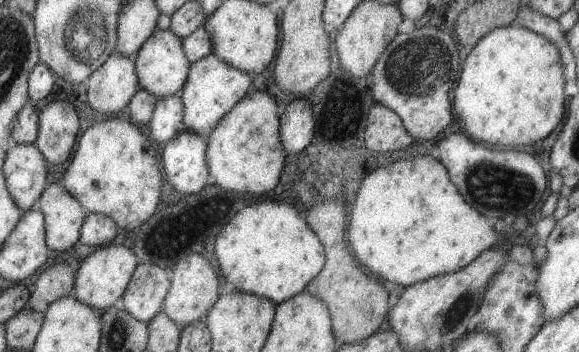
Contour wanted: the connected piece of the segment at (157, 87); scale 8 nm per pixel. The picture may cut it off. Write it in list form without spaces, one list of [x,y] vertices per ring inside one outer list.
[[[157,28],[141,45],[138,54],[134,58],[141,88],[154,94],[157,98],[180,94],[183,85],[188,79],[191,63],[185,54],[182,40],[170,28]]]

